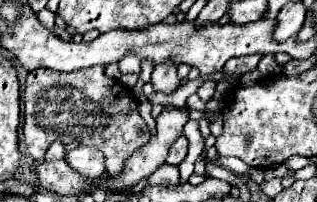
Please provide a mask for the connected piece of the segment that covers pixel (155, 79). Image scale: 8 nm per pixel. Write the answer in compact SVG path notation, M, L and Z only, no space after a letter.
M162 63L156 65L152 71L152 85L156 91L162 93L172 93L180 83L178 77L178 63Z

